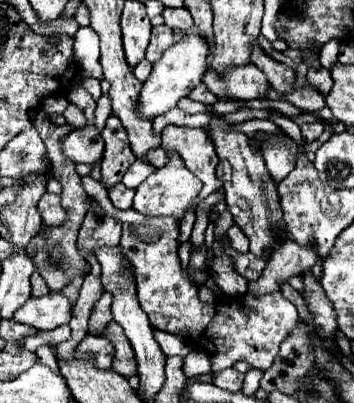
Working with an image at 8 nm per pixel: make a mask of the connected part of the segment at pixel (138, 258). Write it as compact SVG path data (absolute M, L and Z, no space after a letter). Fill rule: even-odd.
M133 208L123 212L131 214L125 214L121 220L123 234L119 246L133 264L139 302L149 316L149 324L155 330L185 338L193 348L205 350L211 360L211 372L231 368L237 360L245 360L253 368L267 370L279 352L279 344L299 320L297 308L281 292L263 296L243 294L241 298L231 298L231 302L219 300L213 304L203 304L199 300L197 286L181 270L181 260L177 254L179 228L175 218L147 218Z

